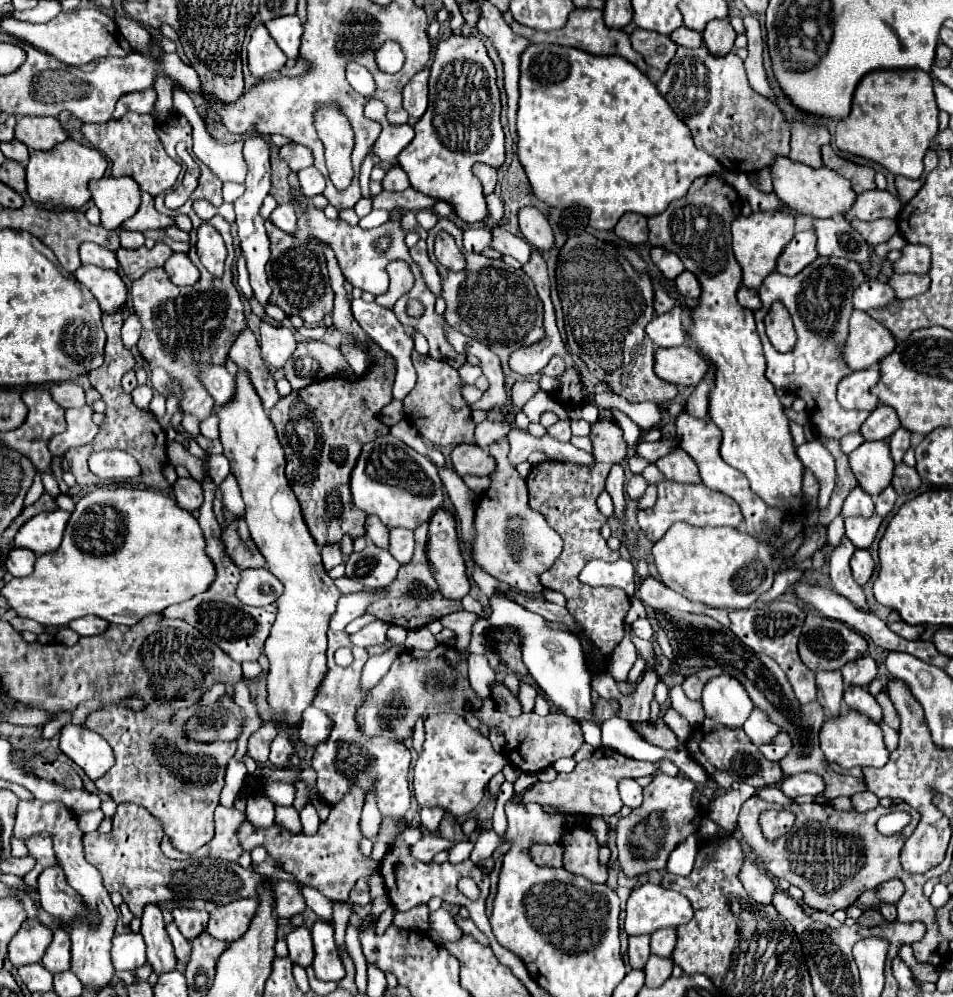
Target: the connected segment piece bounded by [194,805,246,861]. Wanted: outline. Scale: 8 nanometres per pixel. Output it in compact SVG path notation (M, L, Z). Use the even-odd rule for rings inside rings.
M218 805L216 807L216 835L210 843L206 843L202 849L198 849L194 853L194 857L238 861L244 849L240 847L240 843L236 839L236 829L244 819L246 819L244 813Z

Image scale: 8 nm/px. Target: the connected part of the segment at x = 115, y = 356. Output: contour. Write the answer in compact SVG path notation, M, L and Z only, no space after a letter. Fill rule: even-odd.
M118 309L116 313L102 313L103 329L108 335L106 339L106 351L104 351L104 363L94 369L92 373L88 373L88 379L90 379L90 385L102 395L102 401L106 403L106 419L104 419L104 425L100 427L98 435L94 437L92 443L84 445L84 447L76 447L76 449L70 449L66 455L64 455L64 461L62 461L62 469L70 471L74 477L76 477L76 483L80 487L86 487L86 485L100 485L100 479L90 469L88 469L88 457L94 453L94 451L102 451L102 449L120 449L120 451L126 451L130 453L134 459L138 459L140 467L142 467L142 473L138 477L138 483L144 483L146 487L154 487L154 489L160 489L160 491L166 491L170 489L170 483L164 479L162 475L162 469L168 465L168 457L166 457L166 433L164 429L158 425L156 417L150 413L150 411L140 411L134 403L132 403L132 397L122 389L120 381L122 377L134 369L136 365L136 359L132 355L132 351L128 347L122 345L122 339L120 339L120 327L122 327L122 309Z

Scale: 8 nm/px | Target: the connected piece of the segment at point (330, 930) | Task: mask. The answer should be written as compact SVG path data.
M318 919L312 925L312 941L314 941L314 973L320 981L340 981L344 977L344 967L338 957L334 945L334 925Z

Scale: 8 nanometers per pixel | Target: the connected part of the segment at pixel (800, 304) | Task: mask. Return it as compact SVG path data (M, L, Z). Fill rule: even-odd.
M818 257L812 265L808 265L808 269L802 269L796 277L772 273L764 279L764 283L758 289L762 309L754 311L754 317L756 331L764 347L766 377L776 389L786 389L792 395L802 397L806 401L806 413L820 439L838 441L846 433L858 431L870 415L868 411L846 411L836 401L838 381L852 373L852 369L848 369L848 365L840 361L840 345L844 345L848 337L848 321L854 311L852 293L854 289L858 289L858 285L862 285L862 281L868 281L868 277L858 263L838 257ZM774 301L786 305L798 335L796 347L790 353L776 351L764 333L764 317Z

